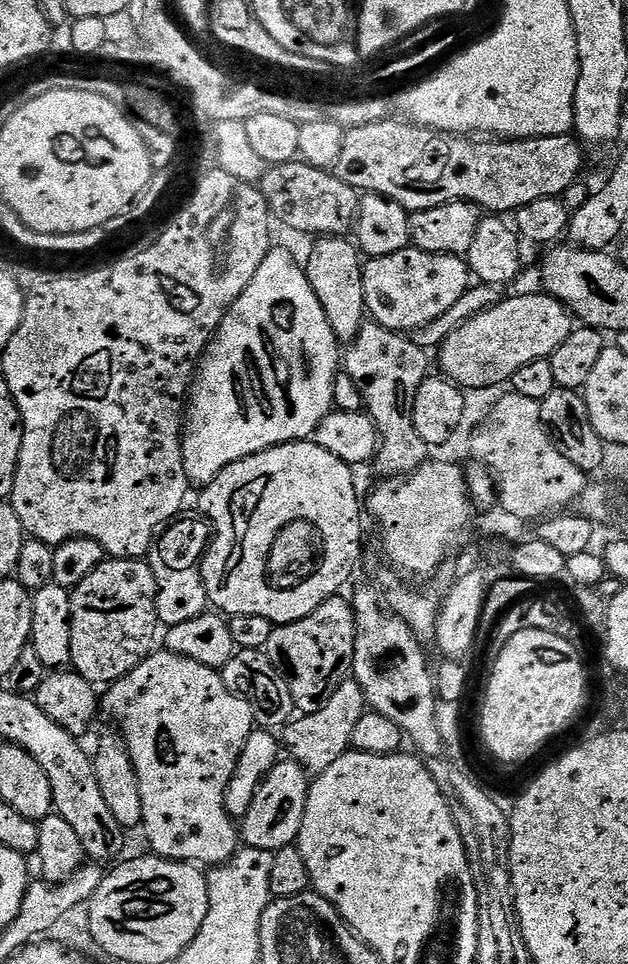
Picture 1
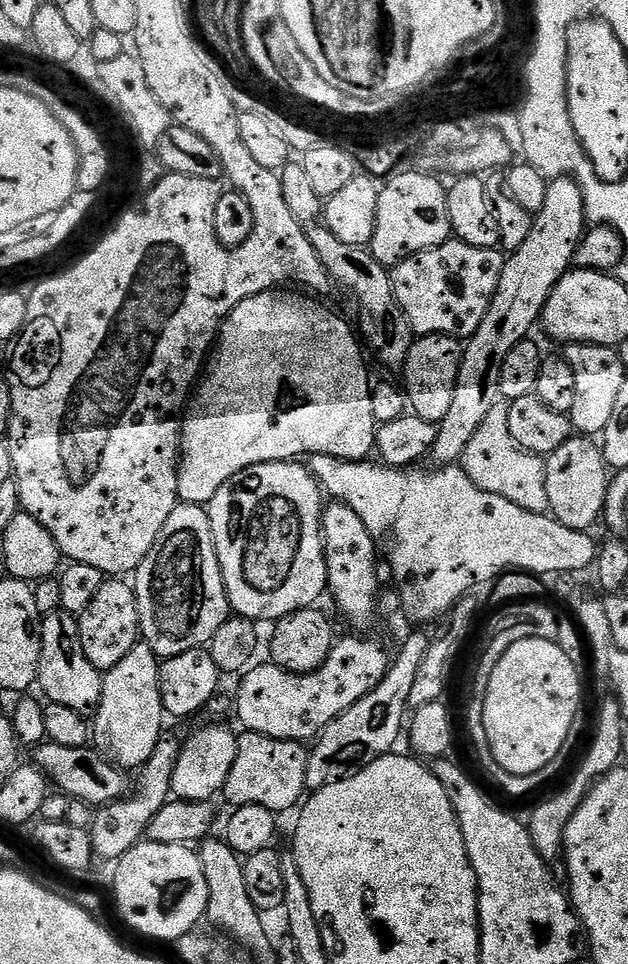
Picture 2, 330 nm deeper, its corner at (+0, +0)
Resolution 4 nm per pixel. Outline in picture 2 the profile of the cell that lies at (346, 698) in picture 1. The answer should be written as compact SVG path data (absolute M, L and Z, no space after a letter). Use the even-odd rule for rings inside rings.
M244 732L236 742L236 757L224 783L223 799L228 799L233 809L266 806L266 810L277 814L288 812L292 807L295 809L306 796L304 782L308 754L309 749L301 741L275 740L262 734Z

